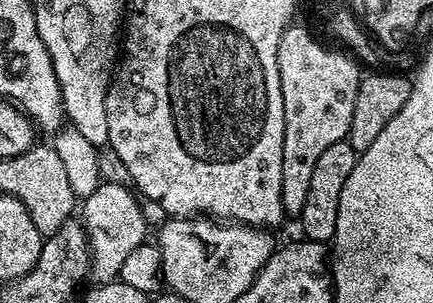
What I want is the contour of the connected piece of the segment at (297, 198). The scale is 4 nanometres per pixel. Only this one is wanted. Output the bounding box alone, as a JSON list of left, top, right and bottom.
[278,23,363,218]

